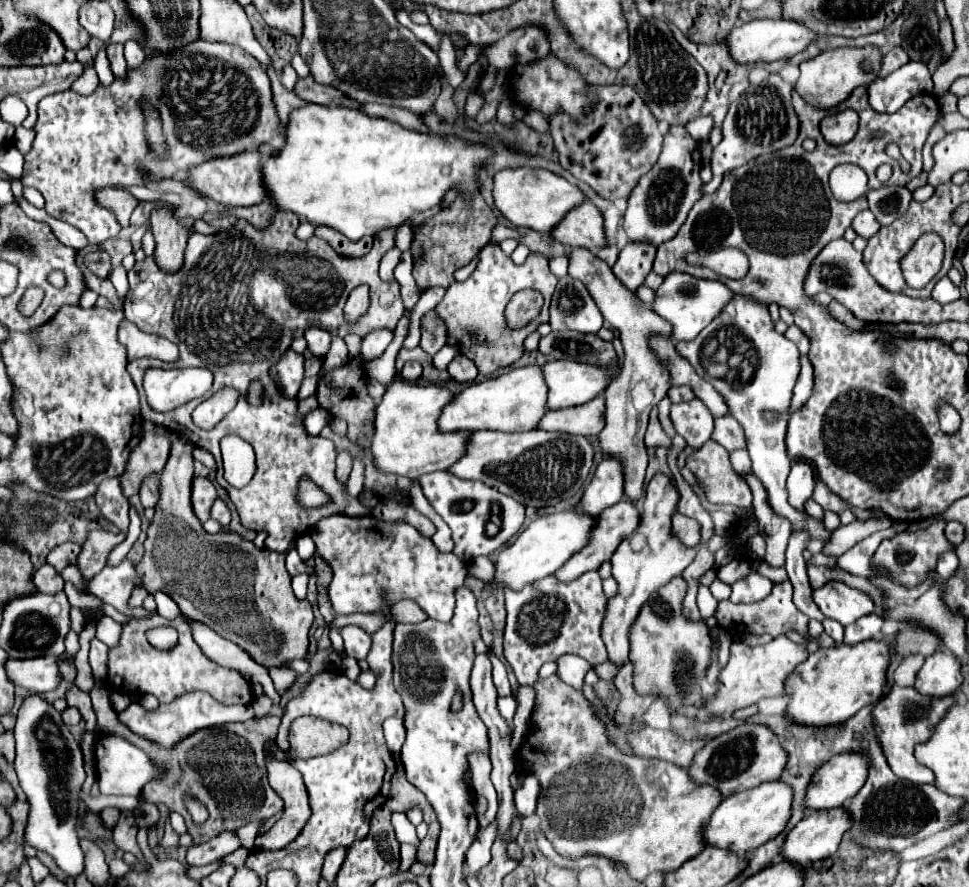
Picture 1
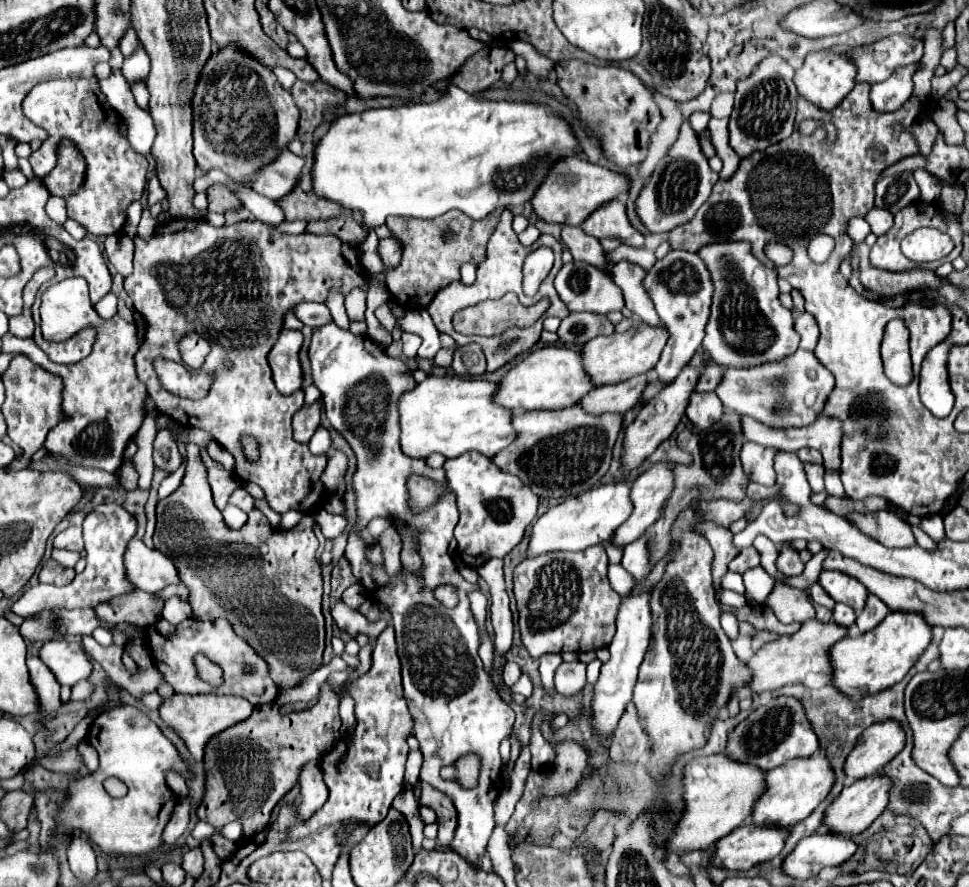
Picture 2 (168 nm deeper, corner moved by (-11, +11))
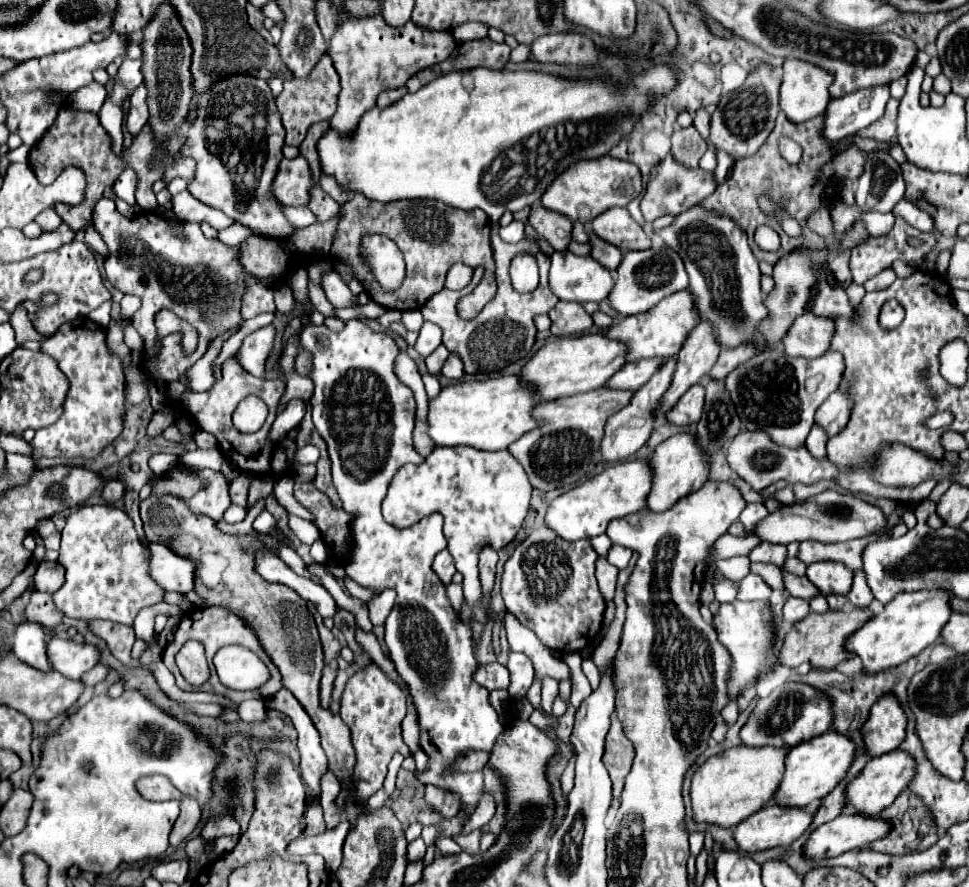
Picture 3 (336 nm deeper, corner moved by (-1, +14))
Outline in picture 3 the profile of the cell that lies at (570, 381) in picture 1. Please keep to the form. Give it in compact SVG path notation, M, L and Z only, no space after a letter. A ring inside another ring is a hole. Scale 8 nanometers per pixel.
M680 290L660 300L648 312L622 318L622 322L616 322L604 334L614 340L622 340L628 346L628 362L634 362L640 358L654 358L654 356L668 358L680 352L684 340L688 338L688 334L698 322L700 322L700 314L696 312L696 306L694 306L694 294L690 290Z

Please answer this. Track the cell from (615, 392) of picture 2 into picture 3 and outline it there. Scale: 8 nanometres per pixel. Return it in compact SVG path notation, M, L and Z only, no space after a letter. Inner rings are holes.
M644 358L636 362L628 362L616 376L608 380L608 388L622 388L622 390L638 390L646 380L650 380L662 366L664 358Z

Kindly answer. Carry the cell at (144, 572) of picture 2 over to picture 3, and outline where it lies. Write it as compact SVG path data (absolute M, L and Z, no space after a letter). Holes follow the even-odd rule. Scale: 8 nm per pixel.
M148 544L150 548L150 576L166 590L192 592L196 580L196 562L192 556L180 556L166 544Z

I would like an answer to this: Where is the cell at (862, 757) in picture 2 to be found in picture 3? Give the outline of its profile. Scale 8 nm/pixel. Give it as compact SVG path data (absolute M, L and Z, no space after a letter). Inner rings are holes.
M884 694L870 710L870 718L866 720L864 744L870 756L882 756L902 744L906 738L908 716L894 694Z

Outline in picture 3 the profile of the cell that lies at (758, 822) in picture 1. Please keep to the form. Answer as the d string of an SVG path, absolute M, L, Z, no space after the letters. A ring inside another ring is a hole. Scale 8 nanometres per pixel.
M826 732L822 736L816 736L812 740L794 746L786 756L784 780L774 796L776 804L804 808L810 806L812 802L822 800L846 778L846 772L852 766L854 756L856 756L856 744L852 742L850 736L840 732Z

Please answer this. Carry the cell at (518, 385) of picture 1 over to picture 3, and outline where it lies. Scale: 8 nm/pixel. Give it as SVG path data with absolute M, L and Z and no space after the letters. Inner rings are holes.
M602 332L566 336L550 340L522 368L522 382L536 384L542 400L554 400L604 386L626 364L626 344L612 340Z

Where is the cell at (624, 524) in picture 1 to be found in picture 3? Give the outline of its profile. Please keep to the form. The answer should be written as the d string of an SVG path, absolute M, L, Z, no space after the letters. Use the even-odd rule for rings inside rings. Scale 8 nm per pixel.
M674 434L654 450L650 462L654 468L654 484L648 496L648 508L654 512L668 510L682 496L688 496L690 492L702 488L710 472L710 456L698 446L696 436L692 434Z

